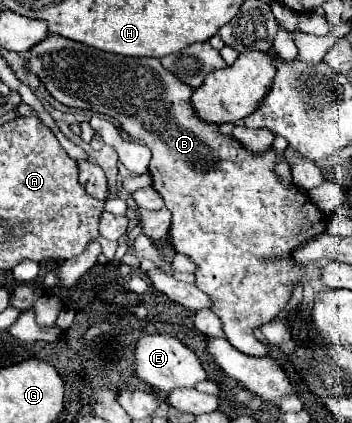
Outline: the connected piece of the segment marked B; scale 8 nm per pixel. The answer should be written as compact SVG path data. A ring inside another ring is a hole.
M49 34L41 44L35 44L25 58L27 72L45 82L45 90L57 102L115 118L133 140L143 142L151 150L149 172L153 188L163 196L165 206L173 214L169 230L173 250L185 254L197 266L195 284L213 298L213 308L219 312L225 338L249 356L267 356L267 346L255 338L253 330L273 320L285 308L293 286L303 276L303 268L293 260L291 252L327 230L323 214L309 196L295 186L283 186L275 176L275 150L251 154L233 140L233 136L219 134L219 126L197 120L189 102L193 90L171 76L157 58L109 54L57 34ZM273 254L279 254L281 258L267 262L265 258L271 258Z

